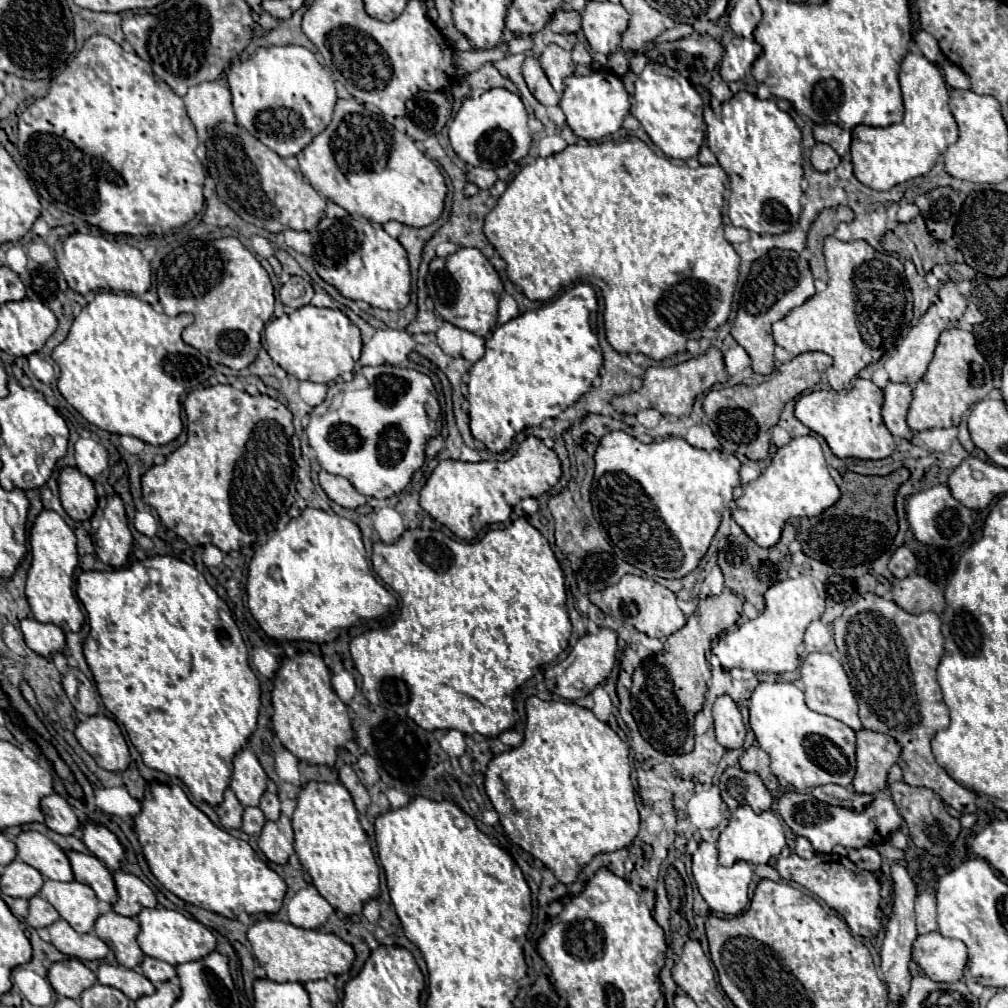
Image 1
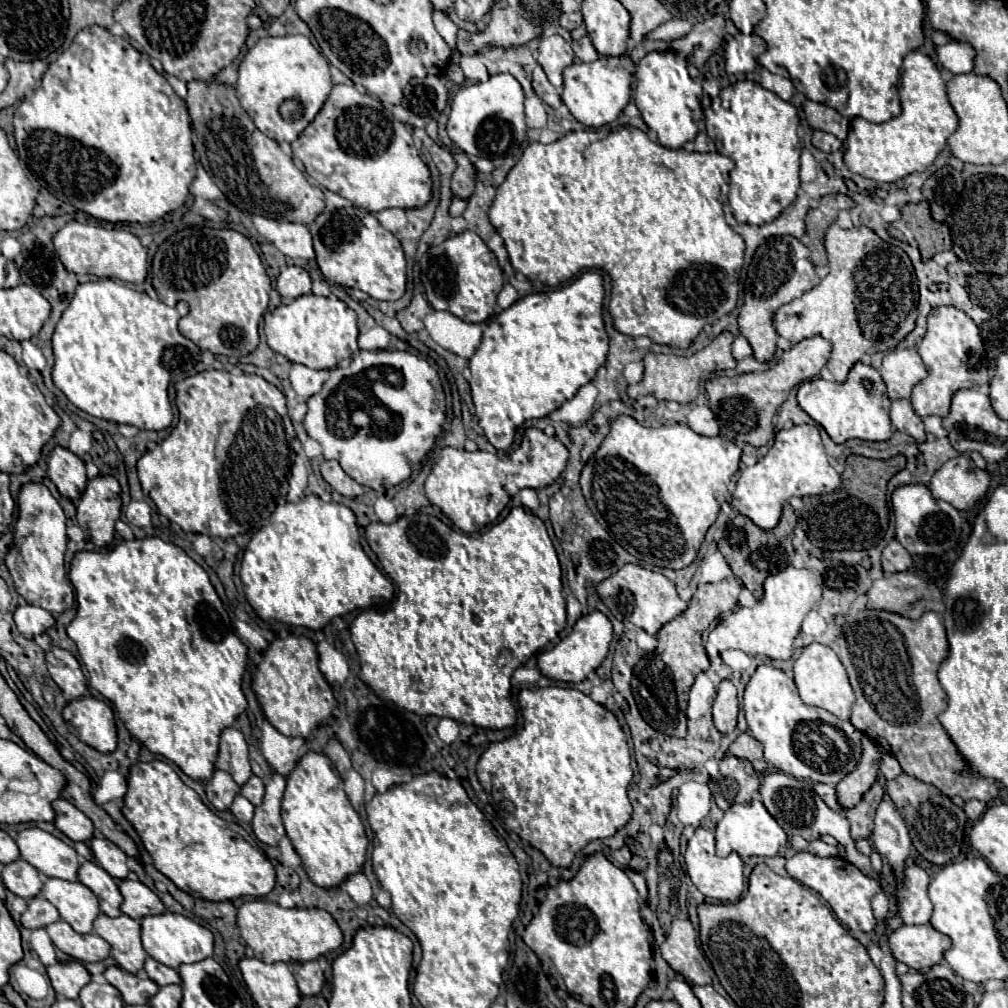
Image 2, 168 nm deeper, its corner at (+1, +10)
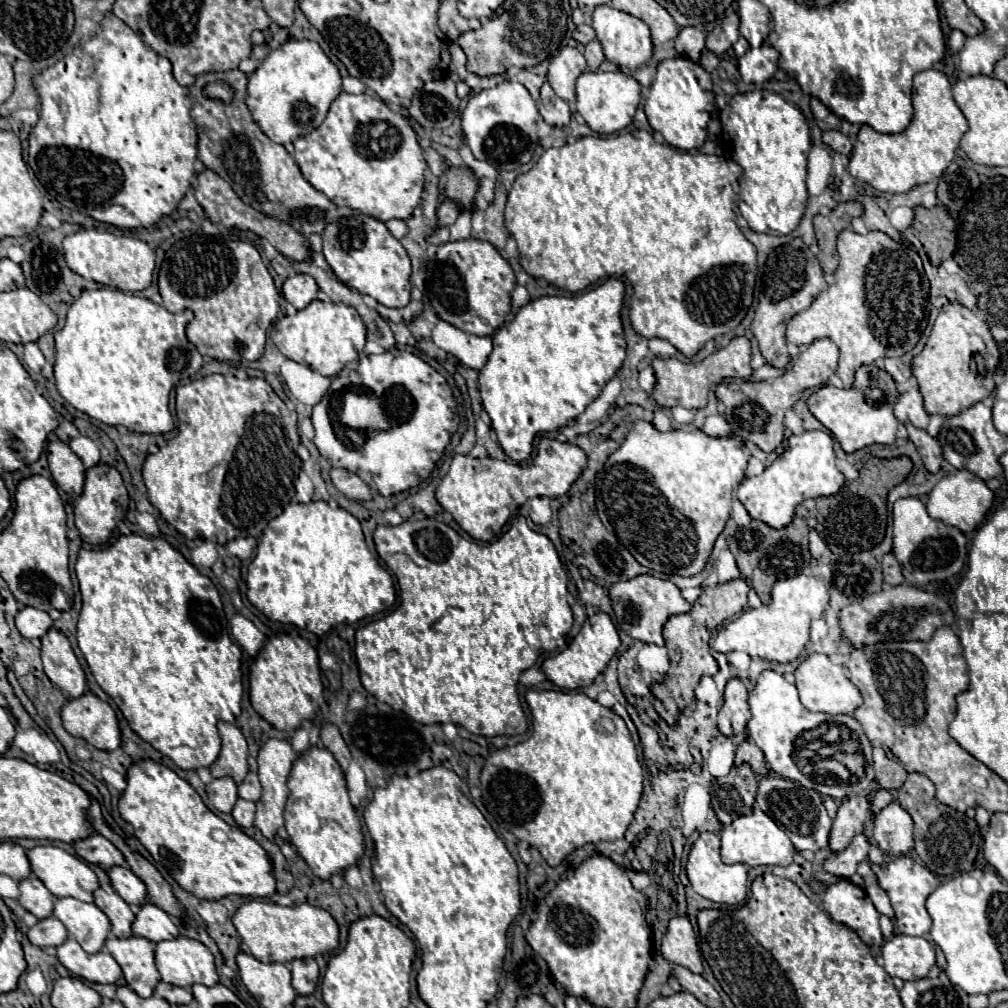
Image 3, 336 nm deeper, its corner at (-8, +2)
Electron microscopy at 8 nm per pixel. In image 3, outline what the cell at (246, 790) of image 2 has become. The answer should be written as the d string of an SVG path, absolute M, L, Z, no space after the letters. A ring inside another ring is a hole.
M248 773L244 783L238 787L238 795L242 799L246 799L246 801L254 801L256 803L256 801L260 801L260 793L262 793L262 789L260 789L258 775L256 773Z

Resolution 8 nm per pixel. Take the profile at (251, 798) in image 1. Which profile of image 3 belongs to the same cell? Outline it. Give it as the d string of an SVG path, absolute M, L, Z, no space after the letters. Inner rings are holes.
M220 723L222 751L216 763L210 767L214 777L232 777L236 785L248 775L248 745L242 731L232 723Z

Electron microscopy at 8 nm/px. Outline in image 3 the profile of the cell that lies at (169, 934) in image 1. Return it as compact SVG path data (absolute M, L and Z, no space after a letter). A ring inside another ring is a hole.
M176 937L156 943L156 967L162 981L170 985L190 987L194 983L218 983L212 951L192 937Z

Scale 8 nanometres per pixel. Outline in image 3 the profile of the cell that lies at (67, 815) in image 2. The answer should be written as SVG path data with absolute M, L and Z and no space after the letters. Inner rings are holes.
M92 833L84 839L74 841L74 849L80 859L94 863L94 865L102 865L106 869L110 869L114 865L126 865L122 853L106 837L98 835L98 833Z

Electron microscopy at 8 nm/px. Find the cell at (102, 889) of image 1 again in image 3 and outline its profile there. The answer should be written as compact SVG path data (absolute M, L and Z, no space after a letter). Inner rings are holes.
M102 887L96 889L94 893L94 903L108 915L112 923L112 935L116 937L130 937L132 935L132 919L134 913L130 905L118 895L118 893L106 893Z

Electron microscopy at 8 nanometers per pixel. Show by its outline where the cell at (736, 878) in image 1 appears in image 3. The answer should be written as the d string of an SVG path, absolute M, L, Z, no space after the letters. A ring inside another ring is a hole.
M700 833L698 841L690 849L688 865L686 865L688 879L694 891L710 901L726 903L726 905L740 905L746 901L748 895L748 869L740 863L724 865L720 859L720 835L718 833Z

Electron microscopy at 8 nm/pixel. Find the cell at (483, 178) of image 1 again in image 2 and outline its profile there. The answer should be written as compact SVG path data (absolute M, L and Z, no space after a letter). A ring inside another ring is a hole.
M465 153L455 155L457 161L457 171L451 177L451 193L453 197L459 199L469 199L473 193L473 181L475 181L475 167L473 163L465 157Z

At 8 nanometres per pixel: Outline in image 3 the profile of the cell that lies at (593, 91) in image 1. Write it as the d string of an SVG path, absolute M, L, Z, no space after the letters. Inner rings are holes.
M584 71L576 79L576 111L596 133L616 133L632 123L640 103L640 83L624 71Z

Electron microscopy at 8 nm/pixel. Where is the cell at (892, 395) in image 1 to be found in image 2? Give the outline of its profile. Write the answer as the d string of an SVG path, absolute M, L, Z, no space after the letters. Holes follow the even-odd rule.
M893 401L891 403L891 423L895 429L911 435L917 443L925 441L925 429L921 417L913 411L909 401Z

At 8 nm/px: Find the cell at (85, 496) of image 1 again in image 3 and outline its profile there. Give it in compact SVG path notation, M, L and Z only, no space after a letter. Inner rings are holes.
M52 439L48 443L48 465L50 465L50 473L56 485L62 491L66 491L72 499L80 497L80 493L84 491L86 469L80 457L72 453L72 449L60 439Z

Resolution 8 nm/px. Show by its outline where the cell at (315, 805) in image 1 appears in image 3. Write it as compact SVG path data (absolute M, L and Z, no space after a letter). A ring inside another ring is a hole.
M310 747L292 765L288 777L288 803L284 811L286 831L300 857L312 873L328 881L334 873L342 875L348 867L358 865L364 855L362 823L350 803L346 779L338 761L324 747Z

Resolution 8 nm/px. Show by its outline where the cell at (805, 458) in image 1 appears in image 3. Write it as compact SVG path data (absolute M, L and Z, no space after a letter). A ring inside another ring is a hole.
M804 431L800 435L790 435L786 451L770 467L766 467L762 475L744 479L736 495L752 519L764 521L772 529L782 529L792 521L794 509L804 499L834 495L844 483L844 475L836 469L832 437L826 431Z

